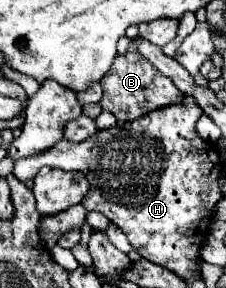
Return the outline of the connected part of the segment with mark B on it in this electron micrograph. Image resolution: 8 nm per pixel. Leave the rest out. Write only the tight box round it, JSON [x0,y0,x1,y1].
[100,43,182,123]

